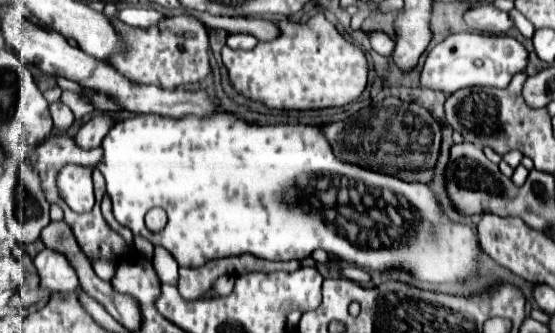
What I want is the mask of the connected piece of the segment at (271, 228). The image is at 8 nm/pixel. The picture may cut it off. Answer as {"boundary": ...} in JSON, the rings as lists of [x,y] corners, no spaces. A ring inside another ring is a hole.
{"boundary":[[[216,113],[210,117],[202,117],[202,119],[192,117],[192,115],[180,117],[180,119],[160,117],[160,115],[134,115],[128,119],[122,119],[118,125],[114,125],[108,131],[108,135],[102,139],[100,147],[102,147],[104,155],[102,155],[102,161],[98,163],[98,169],[106,177],[106,195],[112,201],[114,217],[118,219],[118,223],[126,225],[132,233],[140,233],[146,239],[150,239],[154,245],[162,245],[164,249],[168,249],[180,267],[198,267],[210,259],[234,257],[234,255],[242,255],[242,253],[252,253],[252,255],[268,259],[268,261],[290,261],[290,259],[306,259],[306,257],[310,257],[310,253],[314,249],[324,249],[326,253],[336,255],[350,265],[356,265],[362,269],[372,269],[376,273],[402,271],[402,273],[408,273],[414,279],[424,281],[424,283],[438,283],[438,285],[440,283],[456,283],[456,281],[472,279],[478,273],[482,247],[480,247],[476,231],[462,221],[452,221],[450,217],[446,217],[444,207],[440,205],[440,201],[436,199],[436,195],[432,193],[432,189],[428,185],[404,183],[404,181],[398,181],[396,177],[380,175],[380,173],[350,165],[350,163],[342,163],[340,159],[334,157],[328,141],[322,137],[322,133],[318,133],[318,129],[310,127],[310,125],[254,125],[254,123],[246,123],[242,119],[234,119],[226,113]],[[404,201],[408,205],[410,217],[404,215],[404,211],[402,211]],[[152,207],[162,207],[168,213],[168,225],[160,233],[152,233],[144,225],[144,215]]]}

